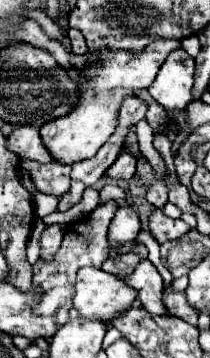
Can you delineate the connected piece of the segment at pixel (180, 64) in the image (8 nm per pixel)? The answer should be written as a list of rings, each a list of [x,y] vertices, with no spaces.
[[[182,48],[174,50],[162,64],[148,92],[166,110],[184,110],[194,100],[194,66],[194,58],[190,58]]]

